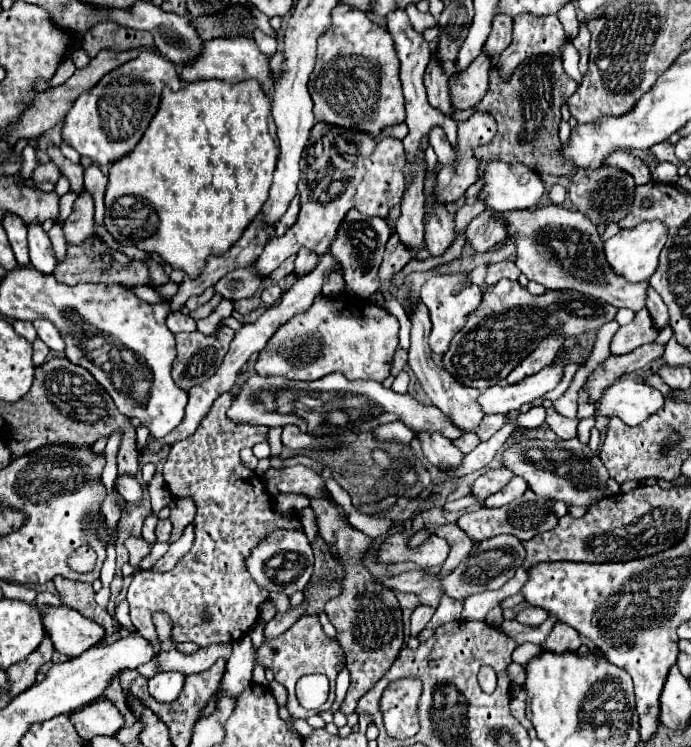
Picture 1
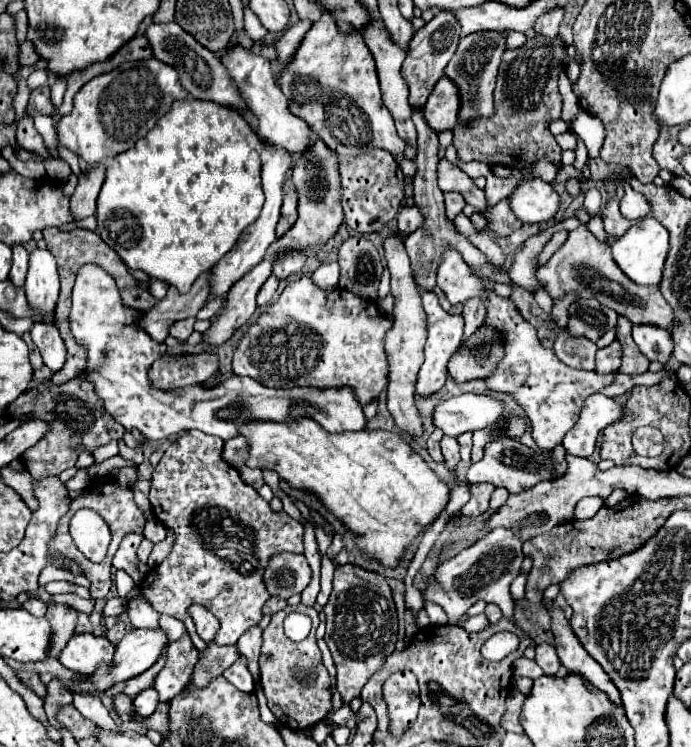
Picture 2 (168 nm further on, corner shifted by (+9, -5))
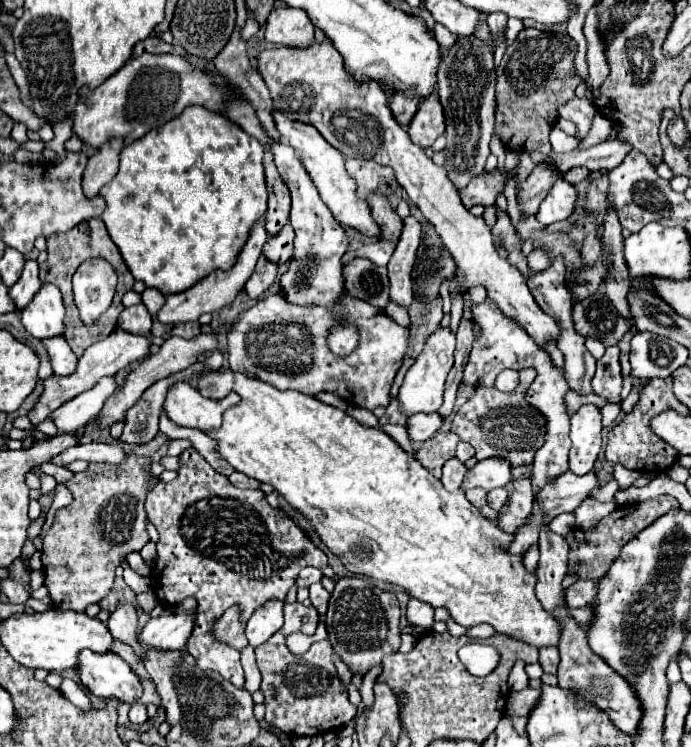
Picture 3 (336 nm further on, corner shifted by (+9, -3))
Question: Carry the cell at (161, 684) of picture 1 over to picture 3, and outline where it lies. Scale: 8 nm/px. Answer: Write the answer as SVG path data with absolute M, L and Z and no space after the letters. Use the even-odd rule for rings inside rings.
M134 702L132 708L130 708L128 718L130 718L132 724L144 724L144 722L148 720L148 716L146 716L146 706L140 704L140 702Z

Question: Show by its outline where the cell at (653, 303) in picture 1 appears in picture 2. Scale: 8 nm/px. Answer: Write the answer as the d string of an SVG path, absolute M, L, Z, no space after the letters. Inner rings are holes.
M634 326L632 332L634 332L634 342L650 362L658 360L666 364L670 360L672 338L668 330L662 330L660 326Z

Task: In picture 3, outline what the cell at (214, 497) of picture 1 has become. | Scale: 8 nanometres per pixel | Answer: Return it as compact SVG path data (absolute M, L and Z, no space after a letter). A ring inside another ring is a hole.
M188 448L182 456L182 466L178 470L178 478L168 484L158 484L148 492L146 498L146 512L150 522L160 532L160 540L156 544L158 558L154 568L154 590L160 602L168 606L180 604L186 596L194 596L198 600L198 620L196 628L188 640L188 652L196 658L202 670L216 670L234 686L244 688L244 672L242 666L226 666L230 658L228 644L218 642L212 636L214 620L222 616L232 604L242 608L242 620L246 622L256 608L272 598L286 598L286 592L298 578L298 572L306 566L314 566L324 570L328 566L326 554L316 548L310 538L284 514L280 508L272 508L264 492L260 490L240 490L234 488L226 476L212 470L212 466L194 450Z

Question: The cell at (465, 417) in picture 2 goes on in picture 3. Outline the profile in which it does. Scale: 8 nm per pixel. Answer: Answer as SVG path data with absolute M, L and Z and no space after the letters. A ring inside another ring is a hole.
M414 414L406 420L406 430L412 442L426 442L440 430L442 424L444 420L438 414Z

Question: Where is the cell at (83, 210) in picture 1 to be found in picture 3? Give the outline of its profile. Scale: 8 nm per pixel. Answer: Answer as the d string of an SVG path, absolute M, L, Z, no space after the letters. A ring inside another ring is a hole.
M114 138L108 144L104 144L102 148L98 148L96 154L88 160L88 166L84 170L84 180L82 180L82 188L84 188L86 196L96 196L100 192L100 188L116 176L118 156L120 156L120 150L124 148L124 144L126 142L122 138Z

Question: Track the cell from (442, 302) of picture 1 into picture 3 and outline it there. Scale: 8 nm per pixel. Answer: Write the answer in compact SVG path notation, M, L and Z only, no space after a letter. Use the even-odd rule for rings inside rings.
M438 328L434 334L428 336L422 354L416 358L410 372L406 372L404 384L400 388L400 394L398 394L400 412L404 412L406 416L414 416L418 412L432 414L432 412L440 410L444 382L446 382L446 376L454 364L454 348L456 348L456 338L448 328Z

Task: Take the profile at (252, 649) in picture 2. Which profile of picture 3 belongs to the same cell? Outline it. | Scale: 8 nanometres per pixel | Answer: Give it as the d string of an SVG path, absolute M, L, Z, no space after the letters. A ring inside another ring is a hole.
M268 600L262 608L258 608L248 624L246 624L246 636L250 640L252 648L258 648L264 644L274 632L278 632L284 624L284 602L282 600Z

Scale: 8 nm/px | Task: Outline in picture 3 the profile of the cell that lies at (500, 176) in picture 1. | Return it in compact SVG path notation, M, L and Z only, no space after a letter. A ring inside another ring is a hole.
M560 178L552 186L552 190L544 198L544 202L540 204L538 222L548 226L548 224L570 218L576 212L576 200L578 200L576 188L572 184L568 184L564 178Z

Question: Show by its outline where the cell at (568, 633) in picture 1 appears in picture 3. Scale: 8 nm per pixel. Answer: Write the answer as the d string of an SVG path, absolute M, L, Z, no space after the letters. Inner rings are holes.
M542 648L538 662L540 662L540 666L544 668L546 674L556 674L556 668L558 668L558 662L560 662L558 648Z

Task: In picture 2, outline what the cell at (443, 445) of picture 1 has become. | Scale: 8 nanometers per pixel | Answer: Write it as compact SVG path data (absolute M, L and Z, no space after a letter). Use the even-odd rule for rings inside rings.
M392 236L384 242L384 252L386 252L386 266L390 270L390 292L394 296L392 328L386 332L386 354L388 354L388 362L390 362L388 410L390 410L392 418L396 420L396 426L400 426L402 432L410 434L412 438L420 438L424 434L424 426L422 426L420 412L416 408L414 382L416 382L416 374L424 362L424 342L426 342L426 334L428 334L426 312L422 308L420 290L418 290L412 270L410 270L410 258L404 250L404 242L400 242Z

